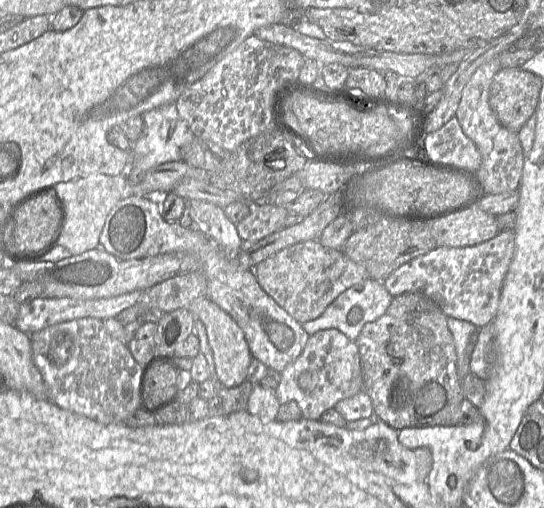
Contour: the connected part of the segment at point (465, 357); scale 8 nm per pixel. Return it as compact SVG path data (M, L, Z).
M447 318L447 325L453 336L457 355L458 375L462 379L470 374L470 355L473 350L473 345L470 345L470 341L478 328L470 322L454 318Z

